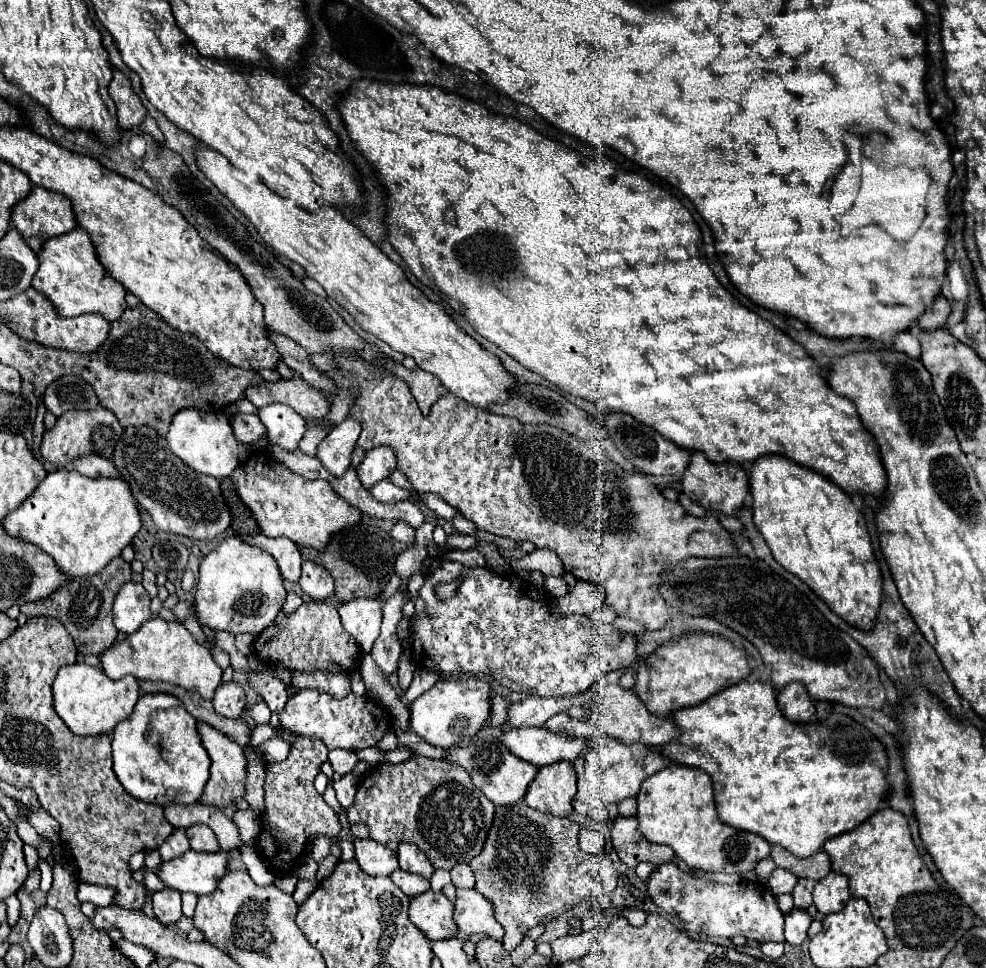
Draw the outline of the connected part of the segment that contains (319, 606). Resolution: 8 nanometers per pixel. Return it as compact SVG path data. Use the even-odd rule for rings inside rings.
M305 602L291 614L281 610L273 624L257 636L253 650L267 668L281 668L289 672L305 672L307 664L311 664L313 670L319 672L353 674L359 670L361 662L361 650L355 638L345 632L337 606L331 602Z

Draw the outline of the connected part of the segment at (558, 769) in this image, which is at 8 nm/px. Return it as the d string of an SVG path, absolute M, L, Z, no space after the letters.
M559 762L543 766L535 780L531 782L525 804L551 814L551 816L569 816L573 812L573 796L577 794L577 776L569 762Z

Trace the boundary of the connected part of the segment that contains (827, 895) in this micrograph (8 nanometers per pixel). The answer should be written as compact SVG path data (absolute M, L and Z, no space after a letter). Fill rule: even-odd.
M829 872L823 880L817 882L813 890L813 902L821 914L841 912L849 898L849 880L837 872Z

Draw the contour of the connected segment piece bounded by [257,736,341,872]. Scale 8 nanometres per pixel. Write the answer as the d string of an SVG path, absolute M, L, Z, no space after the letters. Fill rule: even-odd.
M299 736L285 762L267 764L265 768L265 816L257 848L279 872L287 872L297 866L299 858L303 856L303 848L307 848L311 838L317 834L333 838L341 830L335 810L313 788L313 778L317 776L319 766L327 760L327 754L329 750L325 744L321 744L321 740Z

